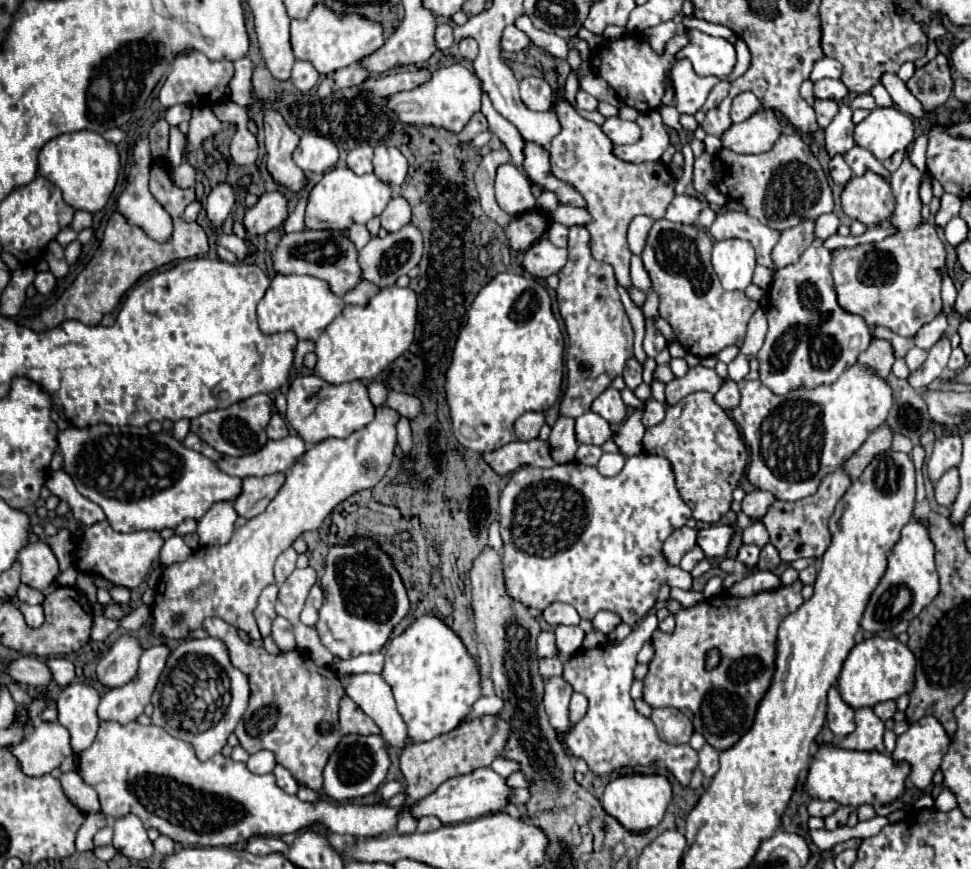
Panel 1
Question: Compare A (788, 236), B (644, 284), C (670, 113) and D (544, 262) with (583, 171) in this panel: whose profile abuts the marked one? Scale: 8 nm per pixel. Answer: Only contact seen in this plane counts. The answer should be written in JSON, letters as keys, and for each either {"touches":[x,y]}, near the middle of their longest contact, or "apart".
{"A":"apart","B":{"touches":[631,281]},"C":"apart","D":"apart"}

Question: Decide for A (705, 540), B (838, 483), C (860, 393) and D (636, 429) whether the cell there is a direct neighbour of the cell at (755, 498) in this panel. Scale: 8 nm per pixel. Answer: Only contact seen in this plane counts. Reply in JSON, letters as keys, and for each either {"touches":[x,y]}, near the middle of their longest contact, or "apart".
{"A":"apart","B":{"touches":[768,509]},"C":{"touches":[767,491]},"D":"apart"}

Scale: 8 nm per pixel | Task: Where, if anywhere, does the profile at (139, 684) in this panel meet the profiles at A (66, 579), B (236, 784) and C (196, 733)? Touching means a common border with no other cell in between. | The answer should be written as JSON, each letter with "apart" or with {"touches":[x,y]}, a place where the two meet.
{"A":"apart","B":{"touches":[118,721]},"C":{"touches":[159,676]}}

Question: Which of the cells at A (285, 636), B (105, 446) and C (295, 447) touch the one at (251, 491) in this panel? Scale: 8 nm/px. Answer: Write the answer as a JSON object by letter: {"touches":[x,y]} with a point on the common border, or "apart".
{"A":"apart","B":{"touches":[240,490]},"C":{"touches":[264,475]}}

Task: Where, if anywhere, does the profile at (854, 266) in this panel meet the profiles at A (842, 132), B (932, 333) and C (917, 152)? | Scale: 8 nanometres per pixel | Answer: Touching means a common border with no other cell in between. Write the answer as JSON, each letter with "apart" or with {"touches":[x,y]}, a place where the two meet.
{"A":"apart","B":{"touches":[925,323]},"C":{"touches":[913,165]}}

